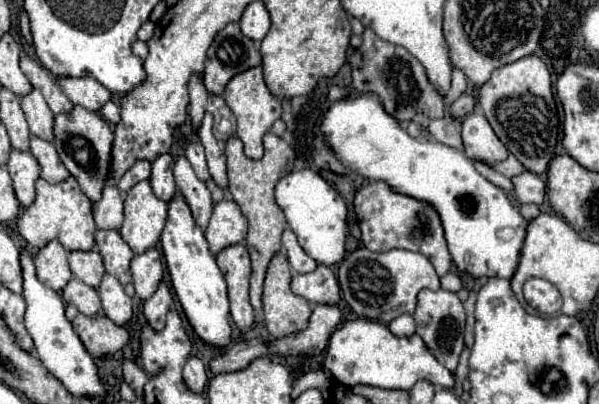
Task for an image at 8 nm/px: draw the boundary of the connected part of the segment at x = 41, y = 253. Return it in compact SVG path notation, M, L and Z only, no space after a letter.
M51 240L43 248L39 248L33 256L33 264L37 270L37 278L57 292L61 292L69 278L73 278L67 264L67 252L57 240Z

